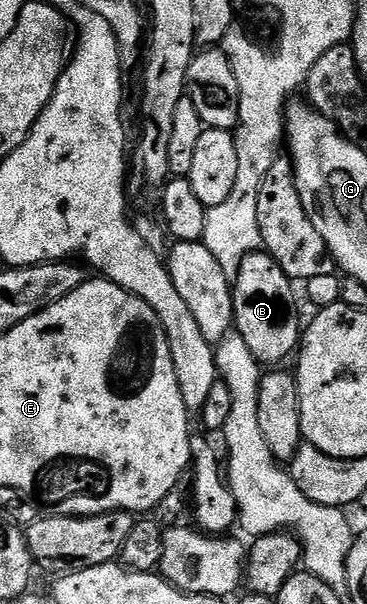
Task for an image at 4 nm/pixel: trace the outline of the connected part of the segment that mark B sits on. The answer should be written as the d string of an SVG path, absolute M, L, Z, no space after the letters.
M259 250L242 259L238 272L232 277L232 287L234 289L234 328L237 336L244 338L244 343L248 346L248 350L252 350L259 365L285 365L282 363L289 356L291 359L300 347L300 324L298 328L298 316L294 313L295 285L290 277L284 274L284 270L280 270L280 266L270 257L269 252Z

